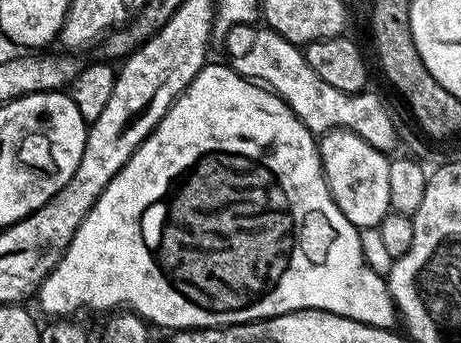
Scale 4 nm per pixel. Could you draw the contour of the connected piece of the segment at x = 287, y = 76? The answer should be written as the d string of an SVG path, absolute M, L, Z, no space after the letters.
M241 24L230 31L228 40L231 42L231 54L238 60L246 60L242 65L237 65L237 72L264 82L265 87L278 95L314 136L321 138L336 128L344 128L364 138L368 146L376 146L376 150L387 154L395 151L393 148L398 144L398 128L385 102L376 93L371 90L336 90L336 86L324 82L324 78L320 78L320 74L308 66L306 53L299 45L285 40L267 26Z

